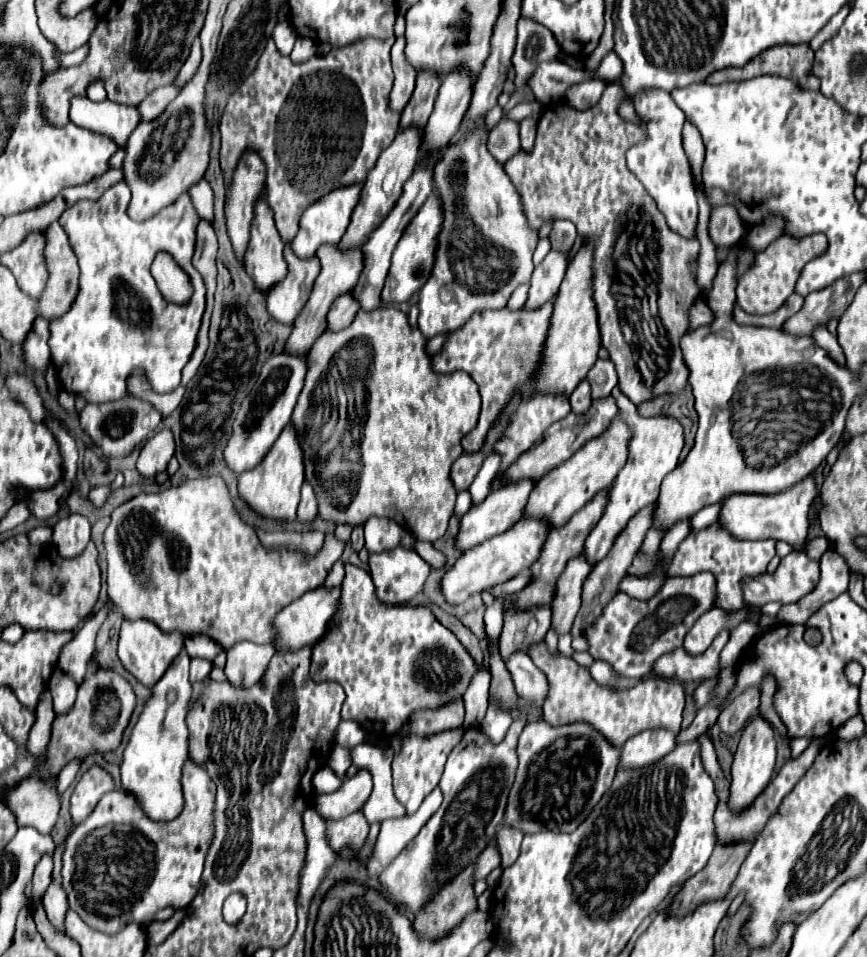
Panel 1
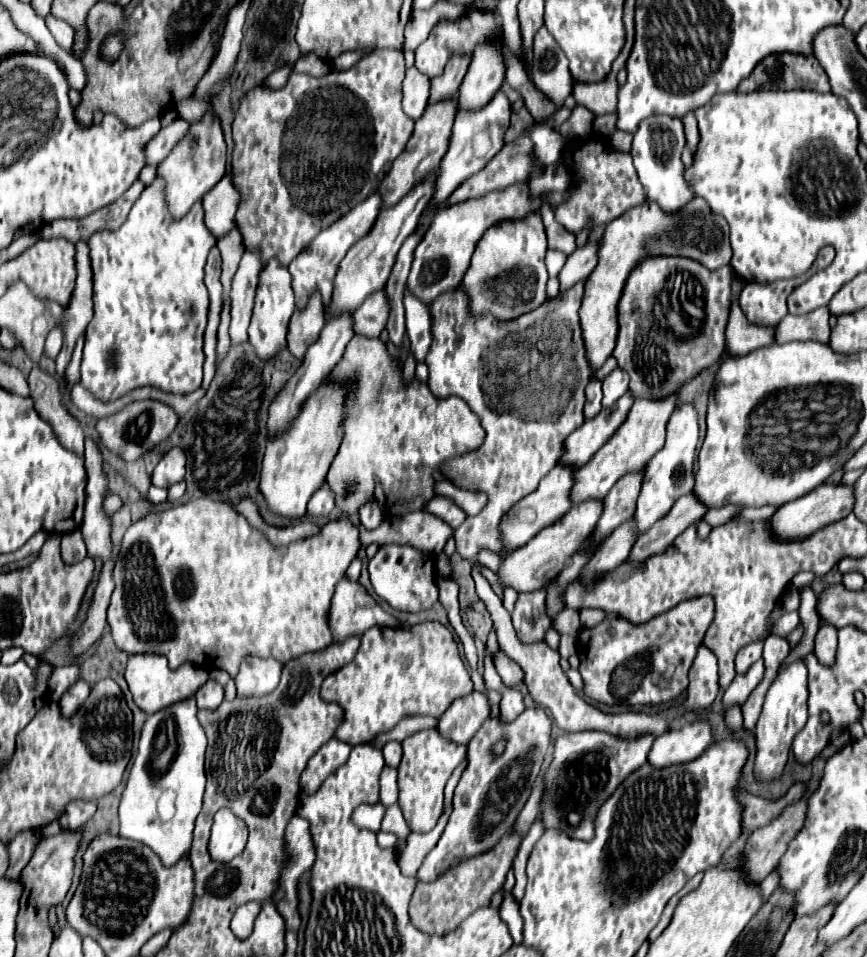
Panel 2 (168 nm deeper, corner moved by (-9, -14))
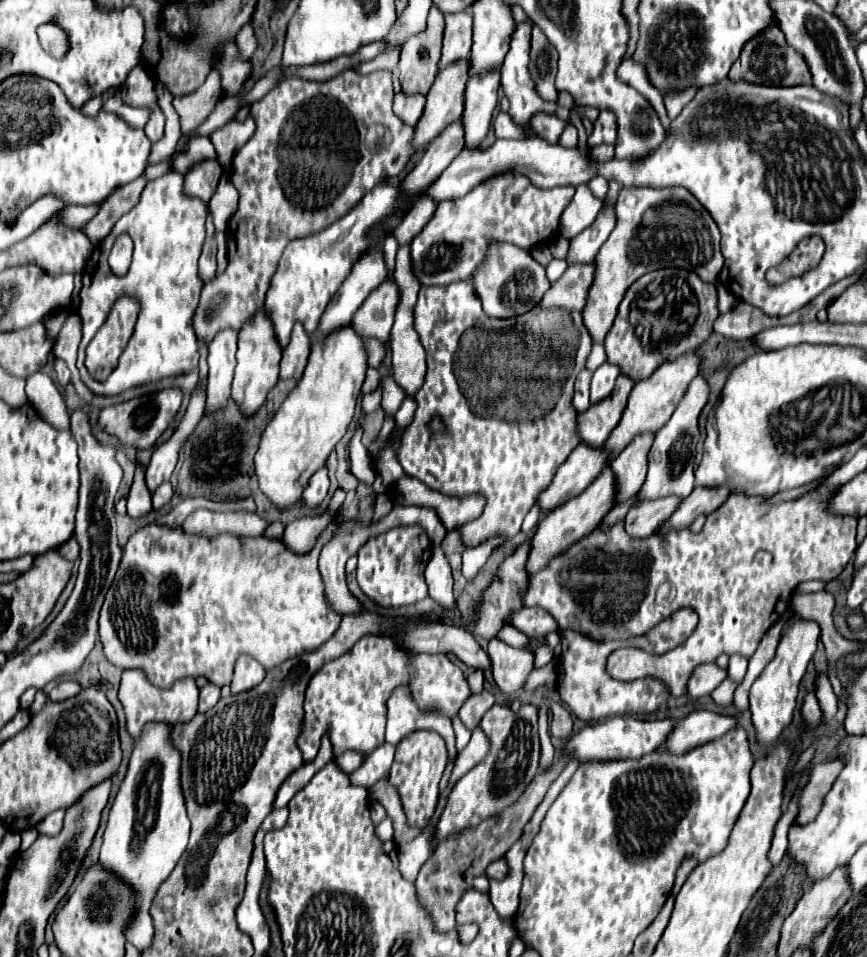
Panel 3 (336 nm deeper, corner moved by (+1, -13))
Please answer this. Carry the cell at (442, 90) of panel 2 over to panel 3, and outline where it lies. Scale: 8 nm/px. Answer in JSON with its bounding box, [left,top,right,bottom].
[440,10,472,70]

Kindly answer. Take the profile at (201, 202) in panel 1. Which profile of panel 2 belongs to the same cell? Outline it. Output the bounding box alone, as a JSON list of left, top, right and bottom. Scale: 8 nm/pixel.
[202,175,238,239]

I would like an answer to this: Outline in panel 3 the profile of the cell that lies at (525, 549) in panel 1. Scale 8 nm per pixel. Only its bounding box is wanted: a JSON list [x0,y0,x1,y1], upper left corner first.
[526,466,618,572]

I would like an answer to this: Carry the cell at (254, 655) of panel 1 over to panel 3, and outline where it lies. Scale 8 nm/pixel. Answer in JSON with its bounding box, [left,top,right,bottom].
[232,656,266,694]

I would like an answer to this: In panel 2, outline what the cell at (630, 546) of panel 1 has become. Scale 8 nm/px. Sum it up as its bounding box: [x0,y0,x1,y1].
[626,495,708,563]

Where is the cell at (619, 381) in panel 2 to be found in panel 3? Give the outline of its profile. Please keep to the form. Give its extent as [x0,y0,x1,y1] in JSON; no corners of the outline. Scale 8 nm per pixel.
[590,362,620,404]

